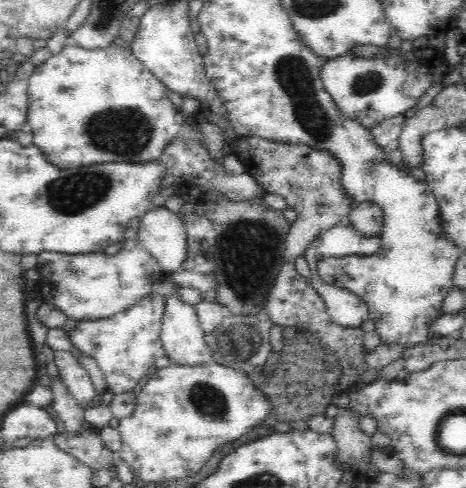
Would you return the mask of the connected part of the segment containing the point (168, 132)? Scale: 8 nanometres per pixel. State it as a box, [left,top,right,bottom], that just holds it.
[27,37,202,168]

